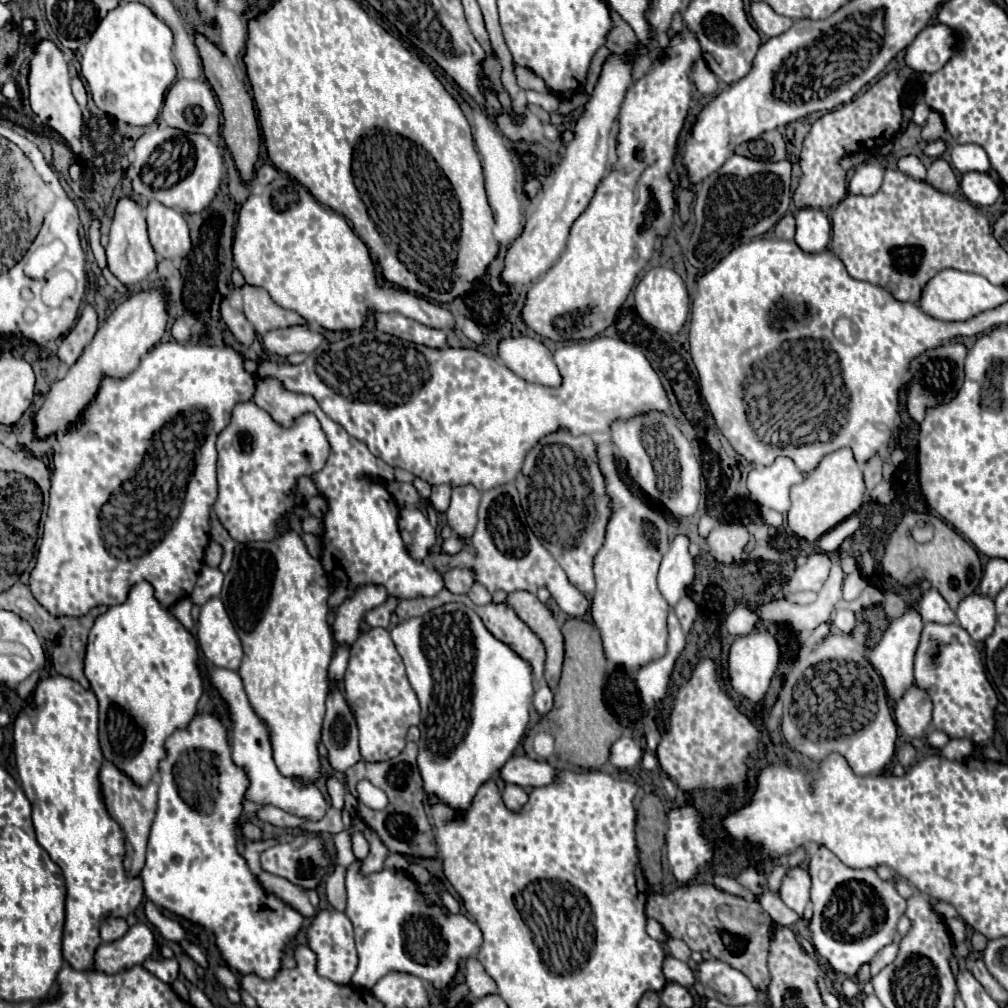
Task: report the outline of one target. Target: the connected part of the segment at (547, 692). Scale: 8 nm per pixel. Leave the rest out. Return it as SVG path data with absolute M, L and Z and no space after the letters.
M544 684L536 690L536 696L534 696L534 708L540 712L540 714L548 714L552 710L552 690Z

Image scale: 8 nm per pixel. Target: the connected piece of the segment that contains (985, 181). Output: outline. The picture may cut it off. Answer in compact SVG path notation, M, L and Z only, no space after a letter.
M968 172L962 176L962 192L976 206L992 206L1002 194L1002 188L988 174Z

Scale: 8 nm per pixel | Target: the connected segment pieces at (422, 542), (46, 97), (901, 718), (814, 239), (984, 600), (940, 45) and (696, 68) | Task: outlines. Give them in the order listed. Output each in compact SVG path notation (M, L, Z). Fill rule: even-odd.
M404 508L400 512L398 526L408 554L416 562L424 562L436 542L436 530L430 526L428 518L418 508Z
M40 40L34 46L36 54L30 62L30 74L28 74L28 100L34 110L34 114L42 120L44 126L56 130L68 144L80 142L82 138L82 124L84 116L78 106L78 102L72 96L70 90L70 76L66 60L60 52L60 48L50 40Z
M912 684L894 706L894 720L910 738L920 738L932 722L932 700L926 690Z
M802 208L796 214L796 244L804 252L822 252L830 244L832 226L828 216L816 208Z
M970 594L966 596L956 610L960 626L972 636L976 642L984 642L996 624L994 614L994 600L984 594Z
M944 24L926 26L906 48L904 62L914 72L938 72L954 54L956 38Z
M698 58L692 66L692 82L702 94L714 94L718 88L716 74L706 66L704 58Z

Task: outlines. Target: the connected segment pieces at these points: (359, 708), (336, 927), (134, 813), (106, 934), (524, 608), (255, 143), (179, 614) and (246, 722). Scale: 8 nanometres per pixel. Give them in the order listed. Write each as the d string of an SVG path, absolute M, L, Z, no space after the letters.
M372 628L360 634L352 644L350 662L344 674L344 690L348 704L352 704L352 710L356 712L362 758L380 762L398 756L406 744L408 728L420 724L420 704L406 678L404 662L390 642L388 630Z
M338 910L318 912L318 916L314 916L314 920L312 920L312 926L308 928L308 946L318 954L316 968L318 968L320 976L326 976L336 984L350 984L350 976L356 970L358 956L356 956L356 948L354 948L352 924L344 912L338 912Z
M104 760L100 768L100 784L102 784L102 794L106 808L110 816L124 828L126 832L126 860L124 866L126 870L136 876L140 874L140 868L144 866L144 852L146 852L146 842L148 842L148 828L152 824L152 816L156 812L156 792L158 784L152 780L146 786L136 784L130 776L126 776L122 770L118 770L112 762Z
M106 918L100 928L100 936L108 944L108 942L122 938L126 934L126 930L128 930L128 924L124 918Z
M516 590L508 594L508 604L516 608L516 614L544 640L546 646L546 682L552 690L556 690L560 672L562 672L562 662L564 662L564 638L562 630L552 614L552 610L536 598L536 594L526 592L526 590Z
M196 34L196 46L198 46L202 62L204 62L206 78L210 82L212 90L216 92L216 96L220 100L220 106L222 106L222 116L224 116L222 134L224 134L224 142L226 142L228 150L232 152L232 158L234 158L234 164L238 168L238 174L240 174L242 182L246 186L250 186L252 180L256 178L256 162L258 162L258 152L260 152L260 128L258 128L258 120L256 120L254 102L248 96L248 92L242 86L242 82L238 80L232 62L214 44L210 44L204 36Z
M184 598L184 600L176 602L176 604L170 608L170 612L172 612L172 614L182 622L182 626L184 626L184 628L188 628L188 630L192 630L192 626L194 626L192 616L190 616L190 608L192 608L190 598Z
M212 668L210 676L212 676L212 684L218 688L220 696L230 706L230 718L234 722L234 728L232 728L232 756L234 756L238 766L244 766L248 770L248 776L250 776L250 788L246 792L246 798L252 800L252 802L278 806L284 812L294 814L294 816L304 816L308 820L320 820L324 816L324 808L326 808L324 796L320 794L318 786L312 784L312 786L300 788L300 786L294 784L292 778L284 778L278 772L278 768L272 760L272 746L270 746L270 740L268 740L268 730L266 730L264 722L252 710L246 694L244 694L240 676L232 670L222 670L222 668Z

